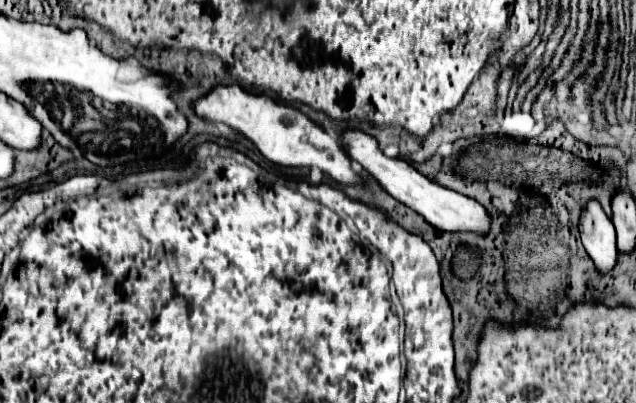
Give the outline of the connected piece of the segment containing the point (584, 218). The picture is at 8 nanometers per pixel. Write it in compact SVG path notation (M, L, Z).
M588 200L580 212L580 240L600 272L616 264L616 230L598 200Z

